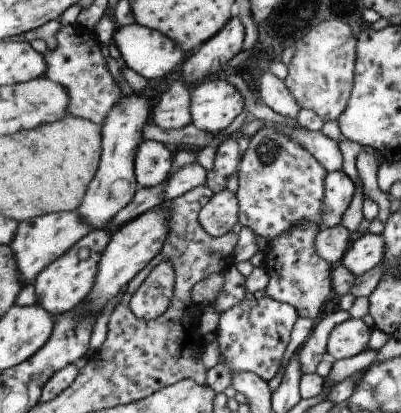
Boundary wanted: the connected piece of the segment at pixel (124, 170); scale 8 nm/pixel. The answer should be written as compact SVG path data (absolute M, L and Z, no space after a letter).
M136 91L129 95L120 97L120 102L112 110L110 116L103 124L103 156L101 157L101 163L99 164L98 172L96 173L95 180L91 182L86 196L80 208L76 211L80 211L80 214L85 218L85 221L89 222L89 225L93 226L93 230L104 229L108 227L114 217L122 210L126 208L138 192L141 187L137 181L135 173L135 162L139 146L144 142L145 126L148 125L148 118L150 118L150 102L148 102L147 95L138 94Z

